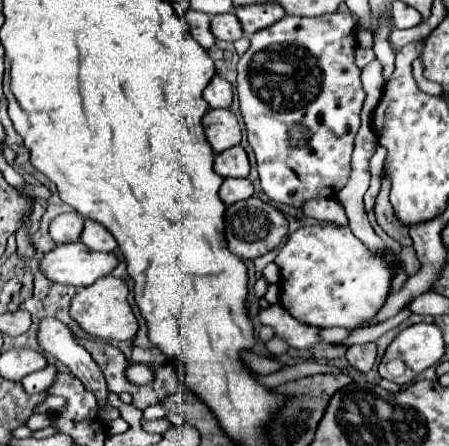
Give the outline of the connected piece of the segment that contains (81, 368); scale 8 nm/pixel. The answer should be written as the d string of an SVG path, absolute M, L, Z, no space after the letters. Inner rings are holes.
M52 316L40 318L40 324L38 324L38 344L40 344L40 348L42 348L46 354L50 354L50 356L54 356L58 362L66 364L66 366L70 368L70 372L72 372L76 378L80 378L86 388L92 388L92 392L96 392L96 398L100 400L100 418L102 418L104 422L110 422L110 420L114 420L116 416L120 416L120 412L118 412L116 408L112 408L112 406L106 402L106 398L108 398L108 388L106 388L106 380L104 380L100 368L96 368L96 362L92 360L92 356L88 356L88 350L82 348L82 346L74 340L72 332L70 332L60 320L56 320L56 318L52 318Z

